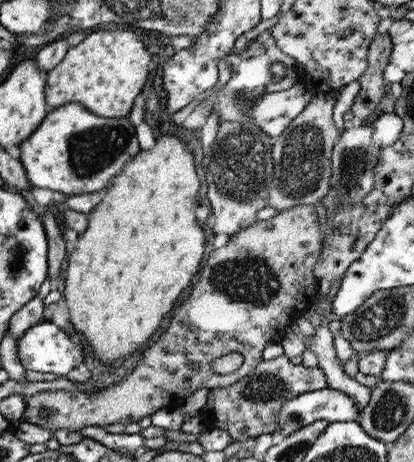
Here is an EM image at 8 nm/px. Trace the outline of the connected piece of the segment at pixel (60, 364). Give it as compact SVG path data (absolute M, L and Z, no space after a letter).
M51 322L29 328L17 342L19 359L27 370L61 376L85 362L85 348L75 346L64 328Z

